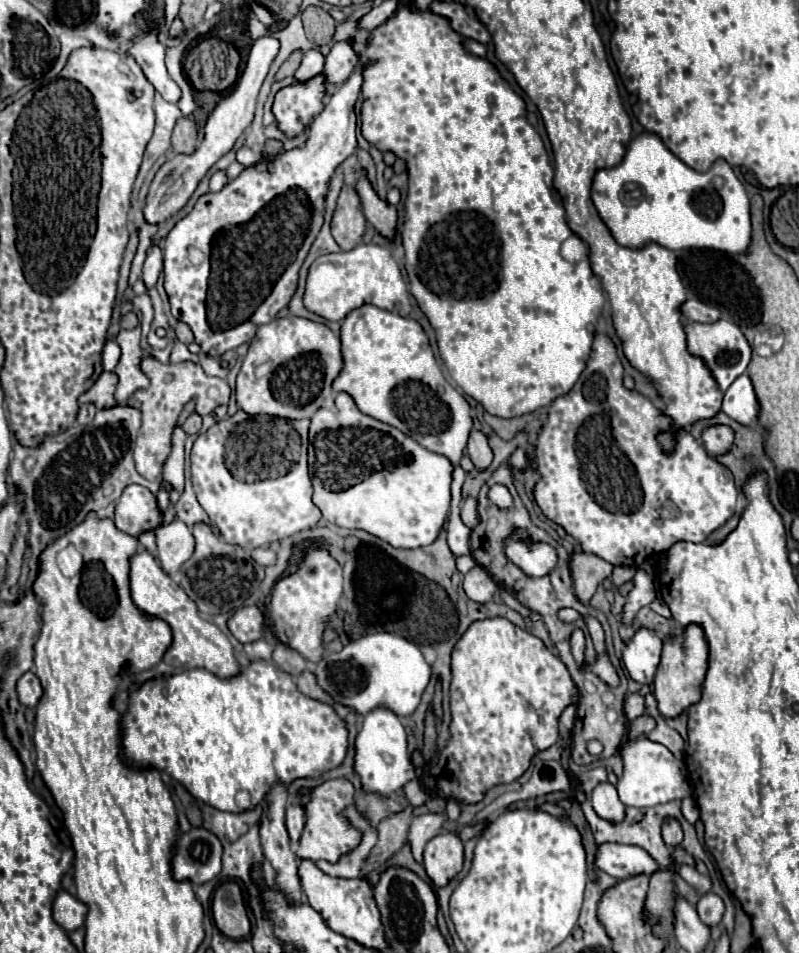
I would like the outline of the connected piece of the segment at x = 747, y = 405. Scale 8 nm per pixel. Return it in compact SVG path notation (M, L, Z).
M745 373L739 375L723 393L721 411L725 411L731 419L743 425L751 425L757 419L759 403L757 403L751 379Z

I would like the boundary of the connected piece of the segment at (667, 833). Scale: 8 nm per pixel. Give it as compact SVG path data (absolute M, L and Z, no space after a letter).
M665 819L663 823L663 839L669 847L673 847L673 843L681 843L683 841L683 831L677 819Z

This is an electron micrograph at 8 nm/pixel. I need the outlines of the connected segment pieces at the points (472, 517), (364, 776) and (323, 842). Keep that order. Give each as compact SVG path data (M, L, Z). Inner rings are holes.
M467 497L467 499L463 501L463 507L461 507L461 519L463 519L463 523L465 523L469 529L473 529L473 527L479 523L477 501L475 501L475 497Z
M379 707L365 715L363 727L355 737L355 773L361 779L361 789L367 793L379 793L389 797L391 793L403 789L403 785L415 779L415 769L411 765L411 757L407 753L407 733L401 725L399 717L393 711Z
M341 777L341 779L329 779L313 789L299 789L297 793L301 797L307 797L307 803L303 805L305 829L299 841L297 859L299 861L301 859L311 859L311 861L325 859L325 861L335 863L343 853L351 851L361 839L361 835L341 815L341 809L345 809L353 801L353 785Z

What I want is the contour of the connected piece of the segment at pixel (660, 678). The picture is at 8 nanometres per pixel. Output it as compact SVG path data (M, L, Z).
M689 623L679 635L671 637L663 645L663 657L655 675L655 699L657 707L665 717L677 717L681 711L685 711L689 705L697 703L701 699L701 685L707 673L707 657L709 657L709 645L703 633L703 627L697 623Z

